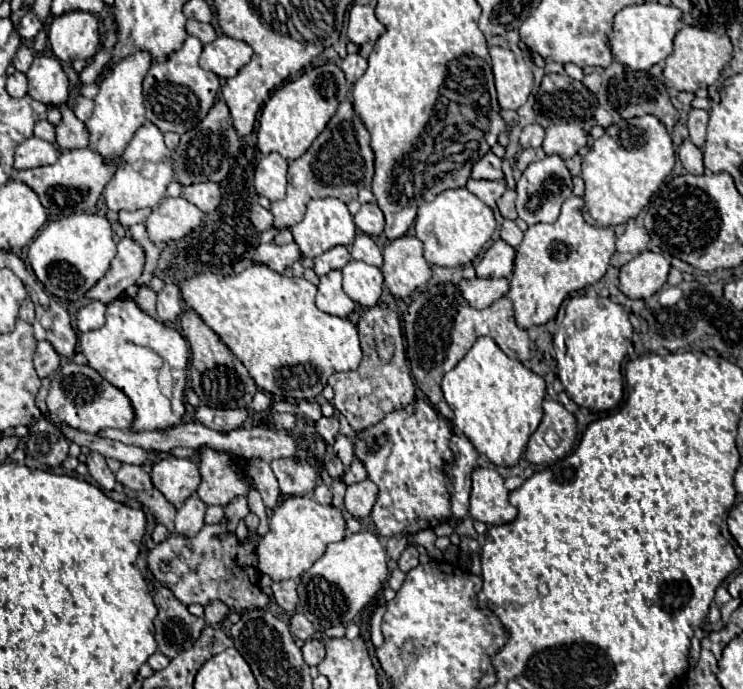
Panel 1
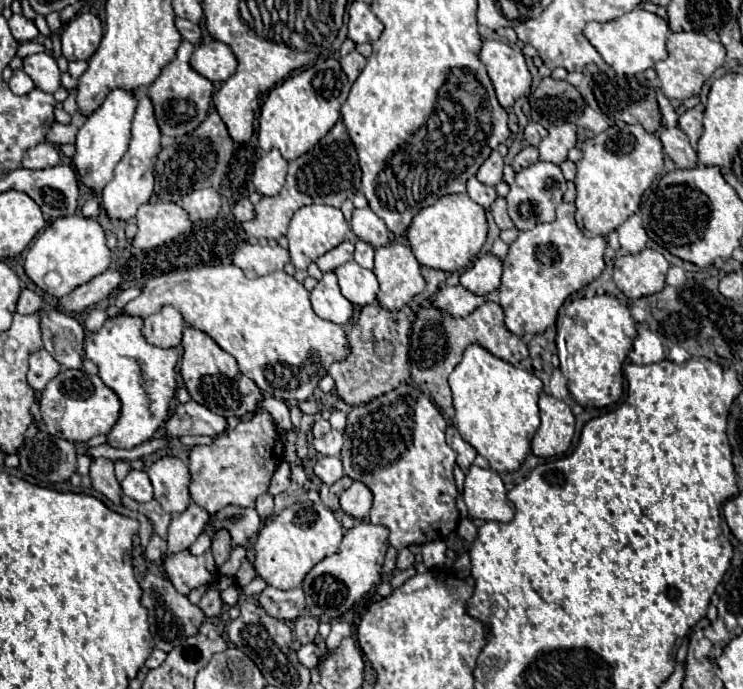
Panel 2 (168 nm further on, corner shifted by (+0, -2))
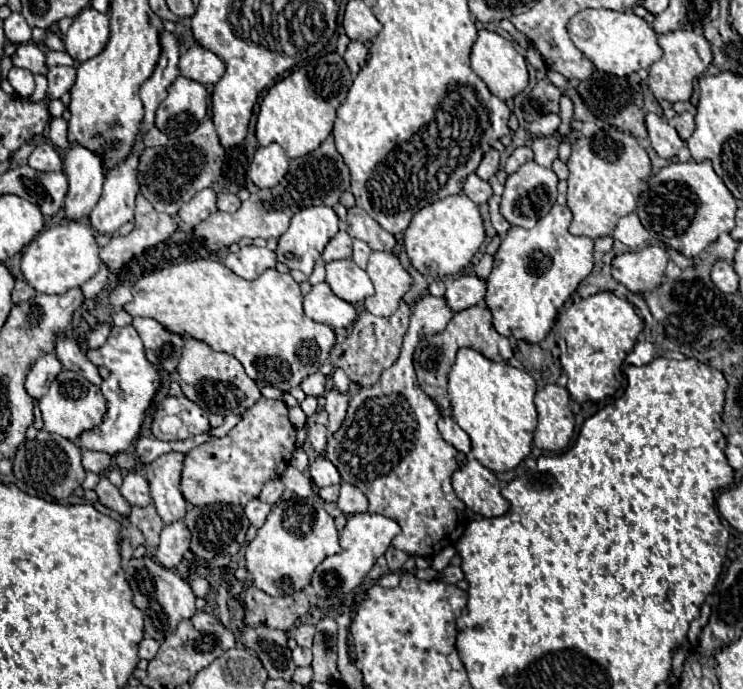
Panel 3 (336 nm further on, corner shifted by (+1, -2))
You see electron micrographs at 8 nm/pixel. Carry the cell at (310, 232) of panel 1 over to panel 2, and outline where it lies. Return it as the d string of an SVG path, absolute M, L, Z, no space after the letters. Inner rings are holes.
M310 204L310 206L302 206L294 218L290 220L288 226L288 250L290 250L290 260L296 268L306 270L306 266L314 260L318 260L322 254L326 254L328 250L336 248L338 244L342 244L348 236L350 236L350 224L346 222L344 214L340 208L334 206L326 206L326 204Z

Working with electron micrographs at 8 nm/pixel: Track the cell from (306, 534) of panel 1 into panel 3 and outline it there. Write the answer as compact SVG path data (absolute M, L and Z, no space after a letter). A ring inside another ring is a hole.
M291 496L289 500L283 500L283 502L273 506L265 524L257 530L257 536L245 548L245 562L247 562L247 572L251 574L253 586L267 592L269 596L287 596L287 594L293 594L293 592L309 586L315 568L327 556L339 554L339 552L341 552L339 534L337 534L337 528L333 524L333 518L323 508L323 500L315 498L315 496L309 496L309 498Z

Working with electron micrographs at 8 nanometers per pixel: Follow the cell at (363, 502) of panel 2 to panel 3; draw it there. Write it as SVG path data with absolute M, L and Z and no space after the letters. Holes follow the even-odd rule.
M341 482L337 506L343 510L343 514L353 516L353 514L359 514L359 512L367 512L367 498L361 490L357 490L357 486Z

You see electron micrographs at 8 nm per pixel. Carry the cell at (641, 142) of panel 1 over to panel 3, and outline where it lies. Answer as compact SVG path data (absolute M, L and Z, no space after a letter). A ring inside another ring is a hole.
M607 128L591 138L579 138L573 146L567 178L567 206L573 212L569 232L591 240L613 234L617 220L637 206L639 186L651 174L651 160L637 140L623 130Z

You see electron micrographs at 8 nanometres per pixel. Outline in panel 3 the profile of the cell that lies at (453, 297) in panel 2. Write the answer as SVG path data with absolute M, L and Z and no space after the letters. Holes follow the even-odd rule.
M423 296L411 314L411 326L403 338L401 354L393 366L381 372L375 386L359 388L359 392L351 398L347 416L341 424L341 428L331 436L327 444L327 458L335 464L341 478L353 486L357 486L369 500L369 512L371 514L383 514L391 520L395 520L401 526L401 536L405 538L393 538L393 546L401 552L407 552L409 556L421 556L421 558L433 558L437 552L441 552L445 546L455 546L461 534L465 532L465 526L469 520L465 514L465 504L455 496L451 488L451 474L457 468L455 454L457 450L447 444L439 430L439 408L435 402L421 390L415 378L413 370L413 350L417 348L417 338L427 334L437 334L445 330L449 318L453 318L453 310L447 308L443 298L435 296Z

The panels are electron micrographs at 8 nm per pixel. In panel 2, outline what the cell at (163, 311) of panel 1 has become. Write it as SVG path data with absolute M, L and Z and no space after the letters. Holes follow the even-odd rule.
M164 306L160 312L144 320L144 338L162 348L178 346L182 340L184 318L174 306Z

